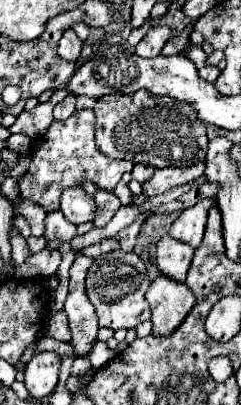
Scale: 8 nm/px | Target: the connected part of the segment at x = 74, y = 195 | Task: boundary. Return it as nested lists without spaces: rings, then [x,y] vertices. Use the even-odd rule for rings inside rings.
[[[73,186],[61,194],[61,210],[73,224],[91,222],[95,216],[95,200],[79,186]]]

